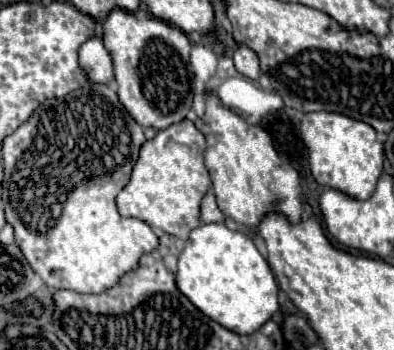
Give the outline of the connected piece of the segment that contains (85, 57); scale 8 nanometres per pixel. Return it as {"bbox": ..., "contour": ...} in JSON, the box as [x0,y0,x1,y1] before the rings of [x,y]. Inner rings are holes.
{"bbox":[79,36,113,82],"contour":[[[91,36],[79,48],[79,66],[91,82],[107,82],[113,78],[113,62],[107,54],[101,38]]]}

